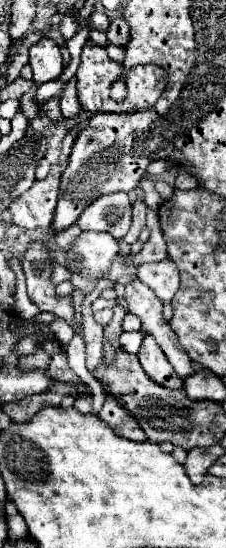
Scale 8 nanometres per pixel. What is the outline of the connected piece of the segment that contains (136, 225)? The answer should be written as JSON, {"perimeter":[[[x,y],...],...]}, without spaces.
{"perimeter":[[[136,201],[132,205],[132,225],[130,225],[130,231],[126,233],[124,241],[126,243],[134,243],[138,239],[138,233],[140,229],[146,225],[146,205],[142,201]]]}

